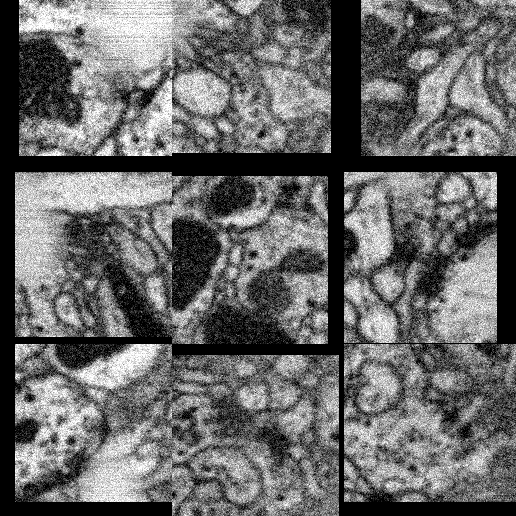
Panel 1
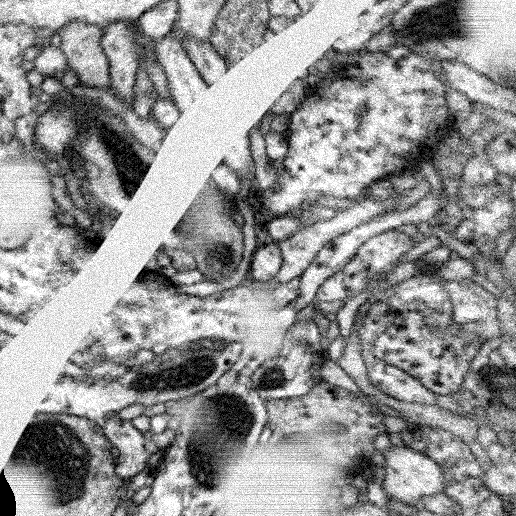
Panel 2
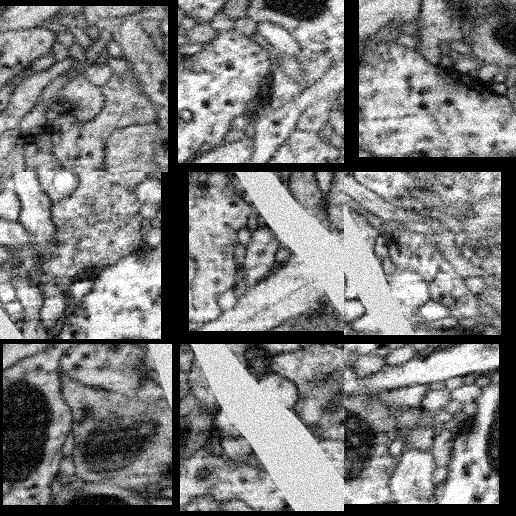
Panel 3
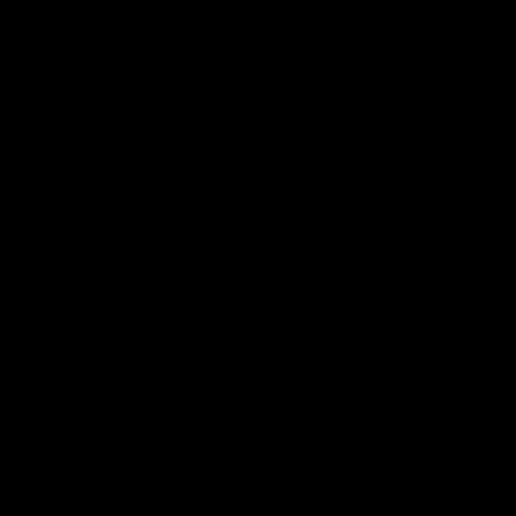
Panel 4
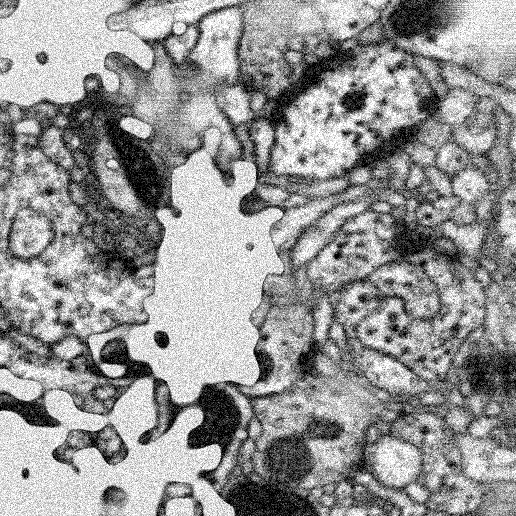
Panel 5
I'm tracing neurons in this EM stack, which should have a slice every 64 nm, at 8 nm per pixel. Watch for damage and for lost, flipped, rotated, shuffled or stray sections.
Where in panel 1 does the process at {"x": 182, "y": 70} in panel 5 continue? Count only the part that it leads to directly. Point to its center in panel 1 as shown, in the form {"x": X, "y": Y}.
{"x": 364, "y": 240}

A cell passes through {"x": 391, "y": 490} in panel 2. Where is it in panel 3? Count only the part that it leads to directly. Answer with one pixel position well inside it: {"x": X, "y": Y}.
{"x": 405, "y": 290}

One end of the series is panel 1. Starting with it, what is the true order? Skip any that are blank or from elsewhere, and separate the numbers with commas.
1, 5, 2, 3

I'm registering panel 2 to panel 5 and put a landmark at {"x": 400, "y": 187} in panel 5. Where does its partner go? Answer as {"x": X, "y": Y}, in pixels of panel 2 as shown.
{"x": 422, "y": 209}

